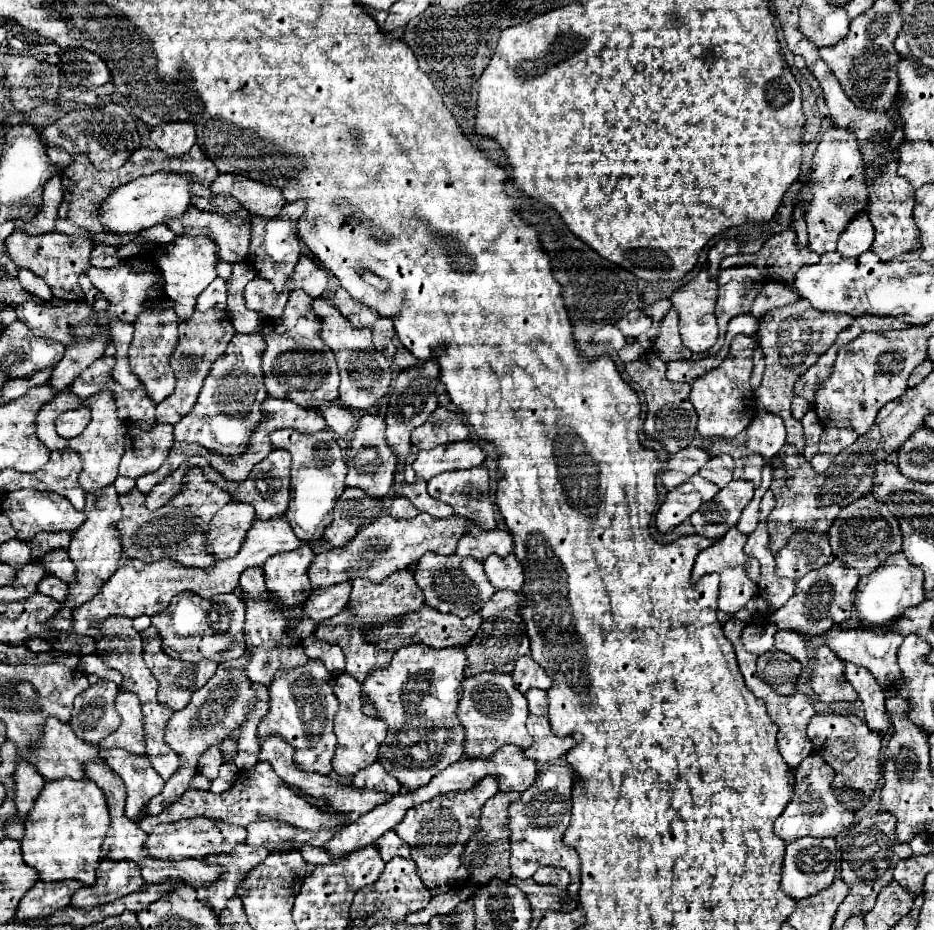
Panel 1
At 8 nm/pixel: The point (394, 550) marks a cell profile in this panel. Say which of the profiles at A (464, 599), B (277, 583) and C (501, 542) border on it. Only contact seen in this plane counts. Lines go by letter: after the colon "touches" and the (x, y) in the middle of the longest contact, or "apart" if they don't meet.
A: touches (431, 553)
B: touches (308, 574)
C: touches (461, 537)

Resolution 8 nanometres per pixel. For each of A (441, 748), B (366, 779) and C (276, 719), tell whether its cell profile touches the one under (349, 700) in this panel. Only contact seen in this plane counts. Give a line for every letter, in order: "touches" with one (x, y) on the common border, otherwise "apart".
A: touches (385, 736)
B: touches (364, 768)
C: touches (333, 721)

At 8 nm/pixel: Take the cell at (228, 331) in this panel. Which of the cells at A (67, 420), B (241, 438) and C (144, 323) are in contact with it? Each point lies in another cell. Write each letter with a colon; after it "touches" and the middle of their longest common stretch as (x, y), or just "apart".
A: apart
B: touches (205, 378)
C: touches (172, 366)

